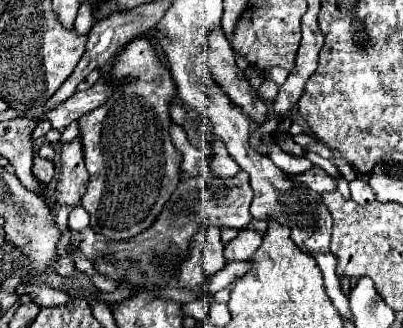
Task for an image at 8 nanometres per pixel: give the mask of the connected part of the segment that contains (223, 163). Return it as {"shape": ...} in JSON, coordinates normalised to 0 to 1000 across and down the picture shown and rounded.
{"shape":[[[529,415],[529,439],[533,439],[533,463],[529,463],[529,530],[563,543],[563,537],[583,537],[598,512],[588,506],[588,494],[578,494],[578,482],[568,482],[553,433]]]}

